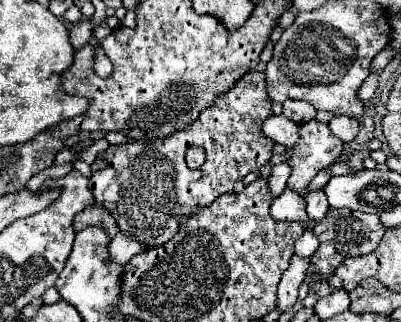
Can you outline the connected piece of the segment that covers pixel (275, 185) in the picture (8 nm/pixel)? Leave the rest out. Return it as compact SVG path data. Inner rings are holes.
M280 162L272 168L272 172L268 176L268 188L270 188L270 194L274 194L274 198L278 198L284 192L288 176L290 176L290 168L286 162Z

